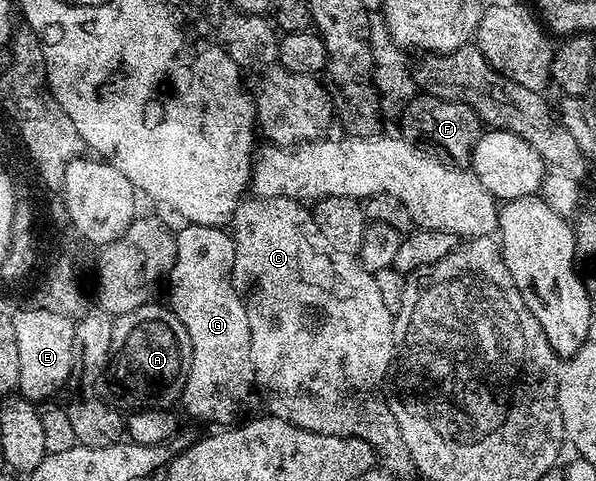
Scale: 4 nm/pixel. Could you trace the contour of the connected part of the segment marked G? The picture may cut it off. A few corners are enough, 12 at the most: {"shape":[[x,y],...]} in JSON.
{"shape":[[177,230],[169,308],[194,362],[180,401],[226,421],[256,393],[234,239]]}

